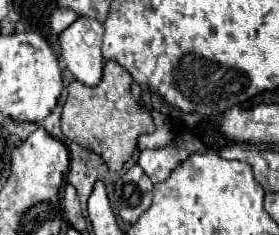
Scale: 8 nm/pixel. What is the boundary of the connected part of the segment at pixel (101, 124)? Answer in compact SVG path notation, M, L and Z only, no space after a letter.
M105 62L103 78L95 88L89 88L77 80L69 84L67 102L61 116L61 132L79 146L99 154L109 170L121 170L137 148L137 138L141 134L151 134L155 130L151 114L137 104L141 86L131 78L131 74L117 62Z

